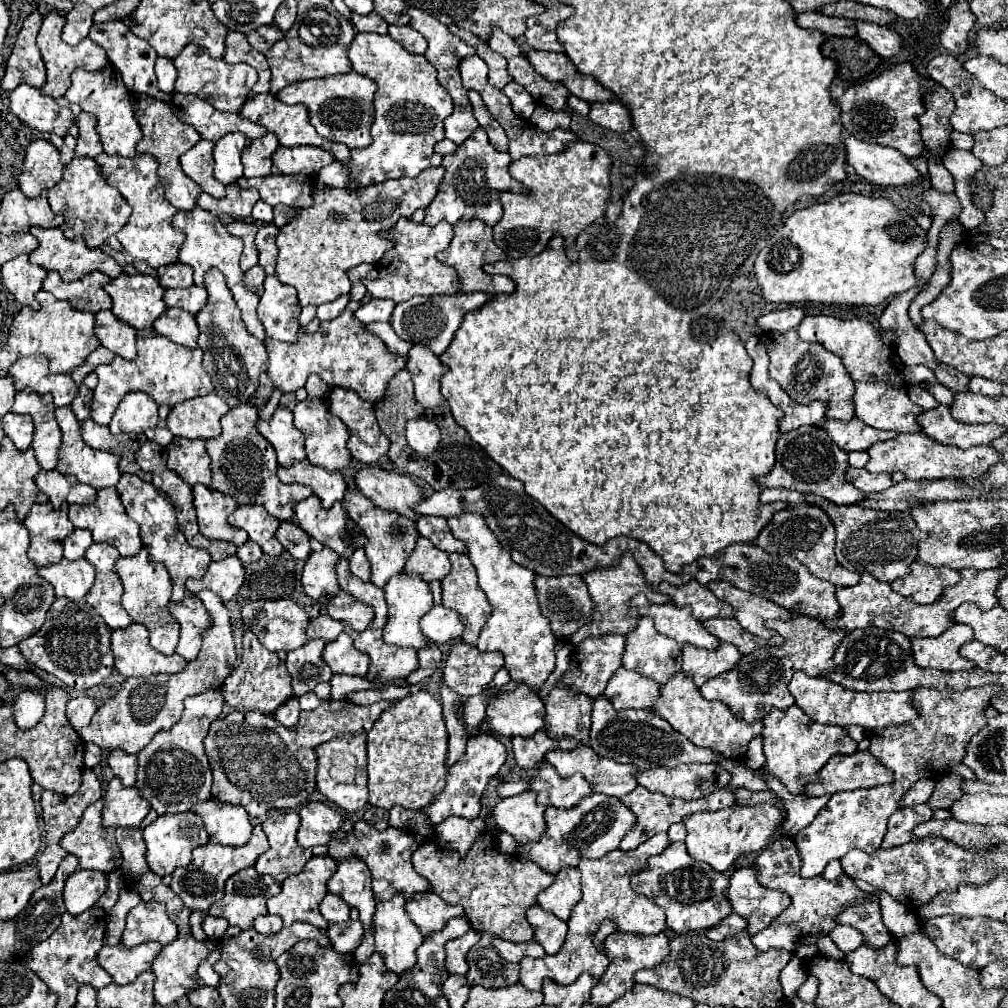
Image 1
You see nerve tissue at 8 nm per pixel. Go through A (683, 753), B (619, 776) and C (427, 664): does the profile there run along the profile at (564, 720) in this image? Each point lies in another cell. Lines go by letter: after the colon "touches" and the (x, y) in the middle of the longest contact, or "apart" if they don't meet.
A: touches (591, 720)
B: touches (573, 748)
C: apart

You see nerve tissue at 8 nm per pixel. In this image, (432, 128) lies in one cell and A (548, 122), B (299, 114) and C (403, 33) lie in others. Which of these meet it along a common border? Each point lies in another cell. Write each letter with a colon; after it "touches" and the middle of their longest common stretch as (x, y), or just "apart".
A: apart
B: touches (348, 159)
C: touches (404, 46)

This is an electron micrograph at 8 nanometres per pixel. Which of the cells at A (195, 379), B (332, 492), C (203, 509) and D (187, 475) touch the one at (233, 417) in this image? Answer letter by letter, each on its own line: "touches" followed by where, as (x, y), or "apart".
A: apart
B: touches (293, 483)
C: touches (225, 494)
D: touches (209, 463)

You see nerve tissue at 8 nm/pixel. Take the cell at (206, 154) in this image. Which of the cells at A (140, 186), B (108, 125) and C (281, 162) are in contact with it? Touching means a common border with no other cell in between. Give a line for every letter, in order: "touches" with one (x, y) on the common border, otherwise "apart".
A: apart
B: apart
C: apart

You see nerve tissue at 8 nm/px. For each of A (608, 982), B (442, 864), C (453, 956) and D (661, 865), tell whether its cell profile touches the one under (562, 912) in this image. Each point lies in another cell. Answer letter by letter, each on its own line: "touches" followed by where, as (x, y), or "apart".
A: apart
B: touches (545, 889)
C: apart
D: apart

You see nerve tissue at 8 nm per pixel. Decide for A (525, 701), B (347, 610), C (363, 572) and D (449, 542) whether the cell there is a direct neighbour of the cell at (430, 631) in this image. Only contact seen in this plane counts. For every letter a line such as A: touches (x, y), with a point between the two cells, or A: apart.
A: apart
B: apart
C: apart
D: apart

